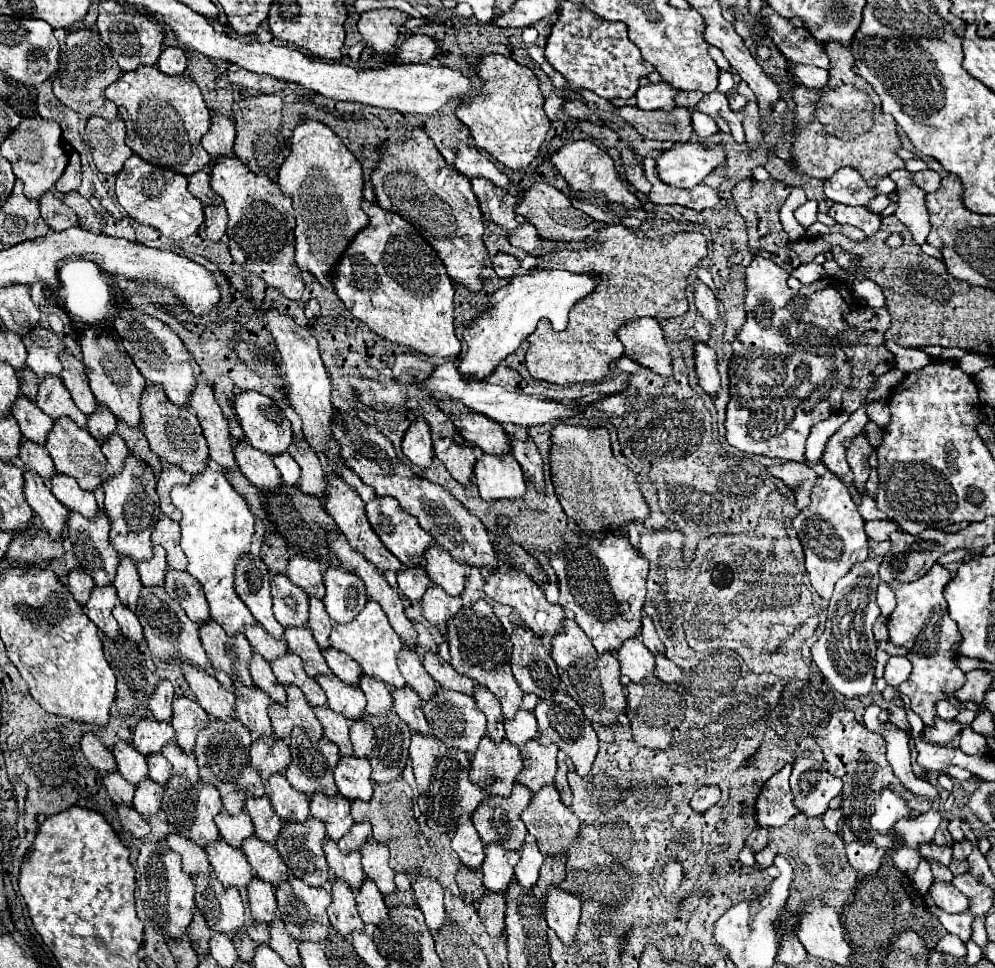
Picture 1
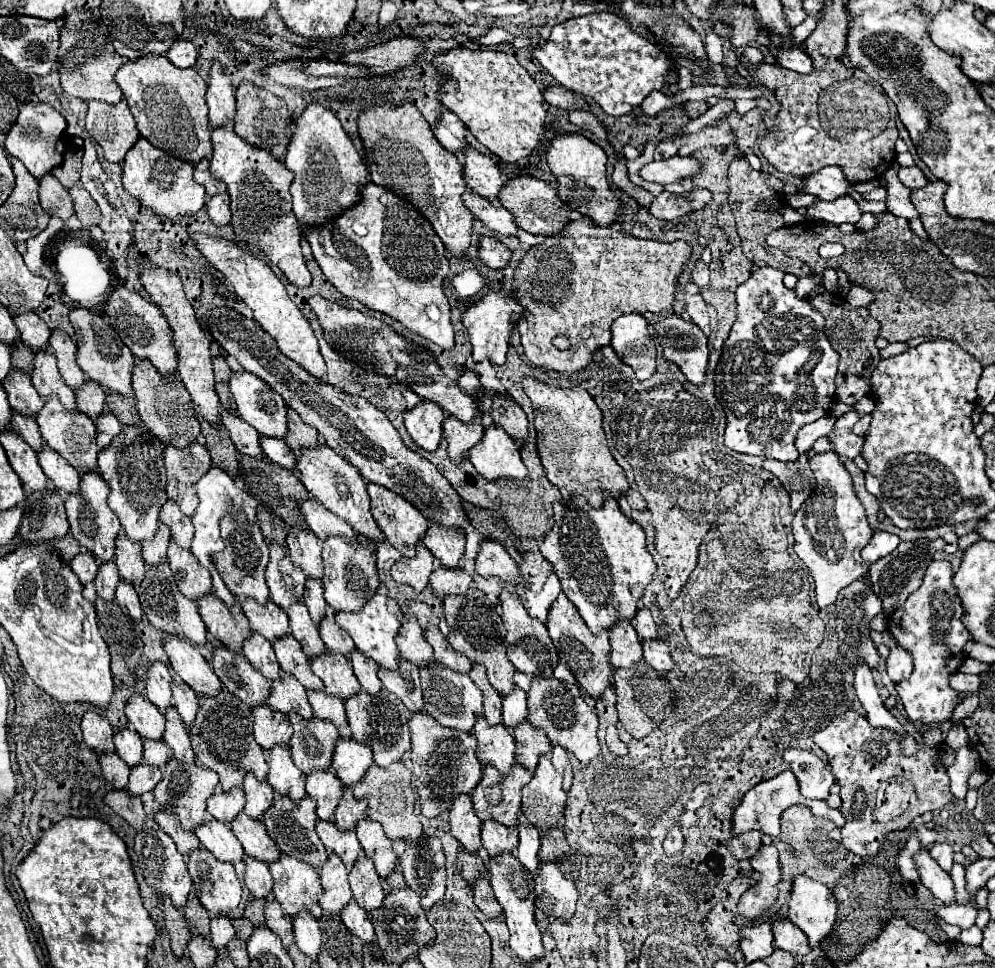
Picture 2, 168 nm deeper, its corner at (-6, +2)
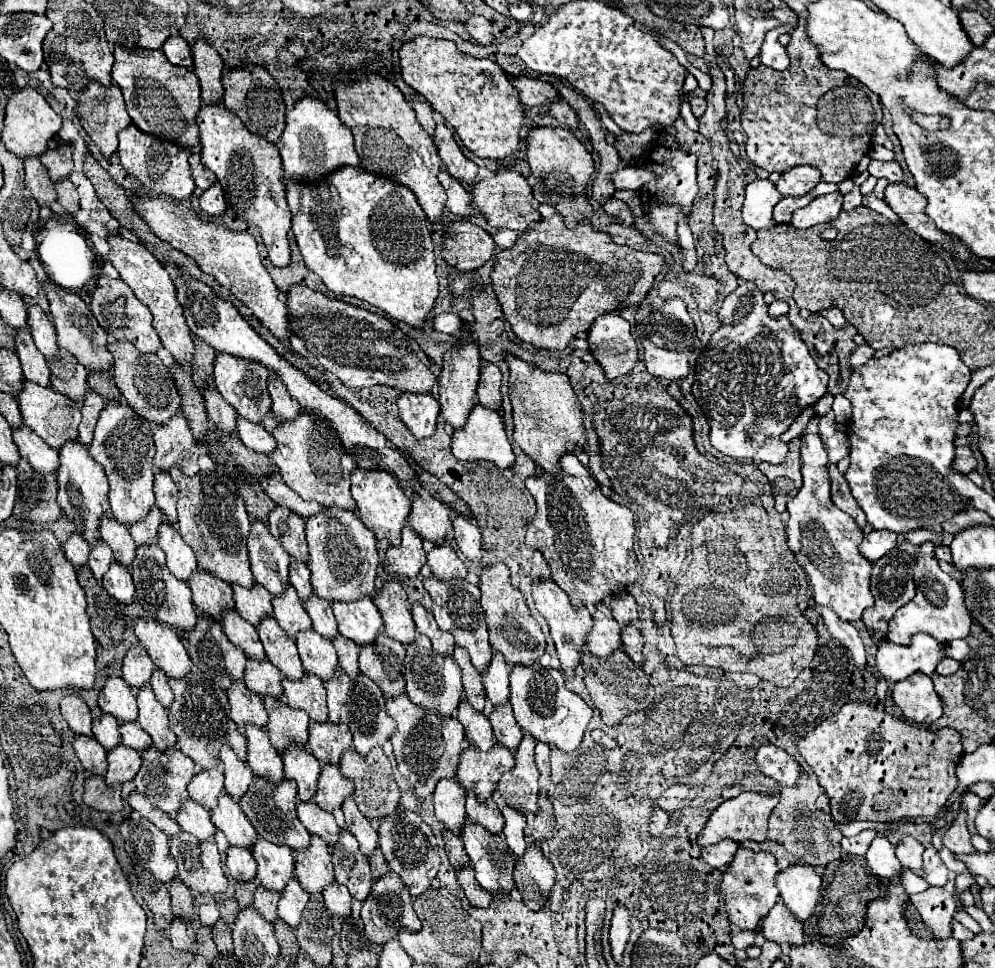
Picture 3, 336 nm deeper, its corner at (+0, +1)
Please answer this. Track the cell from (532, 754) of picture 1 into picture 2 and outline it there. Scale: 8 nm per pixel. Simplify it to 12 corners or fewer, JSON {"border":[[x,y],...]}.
{"border":[[528,720],[512,728],[516,762],[534,772],[550,740]]}

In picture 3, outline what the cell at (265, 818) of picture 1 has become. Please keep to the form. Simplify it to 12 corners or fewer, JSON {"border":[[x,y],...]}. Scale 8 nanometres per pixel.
{"border":[[228,745],[220,751],[226,793],[238,803],[254,773]]}

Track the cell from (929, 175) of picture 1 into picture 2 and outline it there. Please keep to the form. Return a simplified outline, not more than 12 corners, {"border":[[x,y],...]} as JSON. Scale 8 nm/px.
{"border":[[918,166],[898,170],[898,178],[908,188],[928,184]]}

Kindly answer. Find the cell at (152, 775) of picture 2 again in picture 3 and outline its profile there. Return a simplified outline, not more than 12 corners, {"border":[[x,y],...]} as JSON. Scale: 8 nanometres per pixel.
{"border":[[108,751],[108,785],[132,781],[140,771],[138,751]]}

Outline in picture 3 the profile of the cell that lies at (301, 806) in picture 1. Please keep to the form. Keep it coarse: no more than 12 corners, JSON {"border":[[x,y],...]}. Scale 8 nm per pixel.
{"border":[[246,727],[254,775],[284,781],[282,755],[260,727]]}

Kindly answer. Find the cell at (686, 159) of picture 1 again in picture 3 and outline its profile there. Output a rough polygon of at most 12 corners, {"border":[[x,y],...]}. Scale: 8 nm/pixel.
{"border":[[624,167],[612,175],[616,189],[638,191],[658,175],[646,167]]}

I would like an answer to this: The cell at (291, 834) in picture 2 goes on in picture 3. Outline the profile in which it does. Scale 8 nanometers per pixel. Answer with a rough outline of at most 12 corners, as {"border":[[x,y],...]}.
{"border":[[254,777],[240,807],[262,839],[292,851],[312,835],[294,781]]}

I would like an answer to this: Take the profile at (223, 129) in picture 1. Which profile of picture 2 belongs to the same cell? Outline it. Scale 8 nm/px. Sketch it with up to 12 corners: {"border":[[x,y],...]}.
{"border":[[218,62],[208,76],[210,126],[234,126],[236,100]]}

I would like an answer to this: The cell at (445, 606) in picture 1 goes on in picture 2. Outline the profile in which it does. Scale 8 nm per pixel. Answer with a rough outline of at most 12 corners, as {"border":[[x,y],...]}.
{"border":[[438,566],[430,586],[440,598],[464,594],[472,576],[462,568]]}

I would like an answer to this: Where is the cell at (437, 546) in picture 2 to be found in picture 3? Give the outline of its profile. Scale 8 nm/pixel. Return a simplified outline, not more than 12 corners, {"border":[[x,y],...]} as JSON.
{"border":[[410,497],[410,527],[440,545],[452,531],[450,509],[436,497]]}

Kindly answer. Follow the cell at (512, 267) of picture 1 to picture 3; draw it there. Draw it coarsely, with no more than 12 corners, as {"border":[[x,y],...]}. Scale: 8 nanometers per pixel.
{"border":[[478,225],[448,227],[442,257],[460,271],[482,267],[496,253]]}

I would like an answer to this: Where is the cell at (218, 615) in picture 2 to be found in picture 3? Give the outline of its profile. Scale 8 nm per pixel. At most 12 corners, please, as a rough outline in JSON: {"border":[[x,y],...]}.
{"border":[[198,569],[188,579],[200,615],[222,621],[234,611],[228,583]]}

